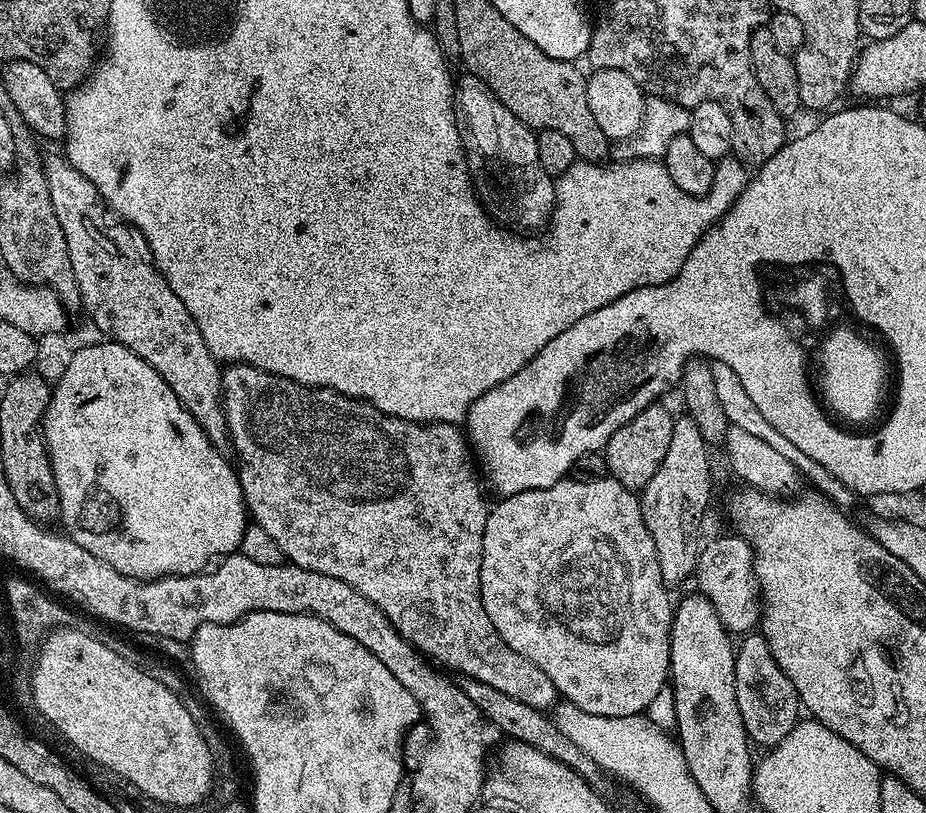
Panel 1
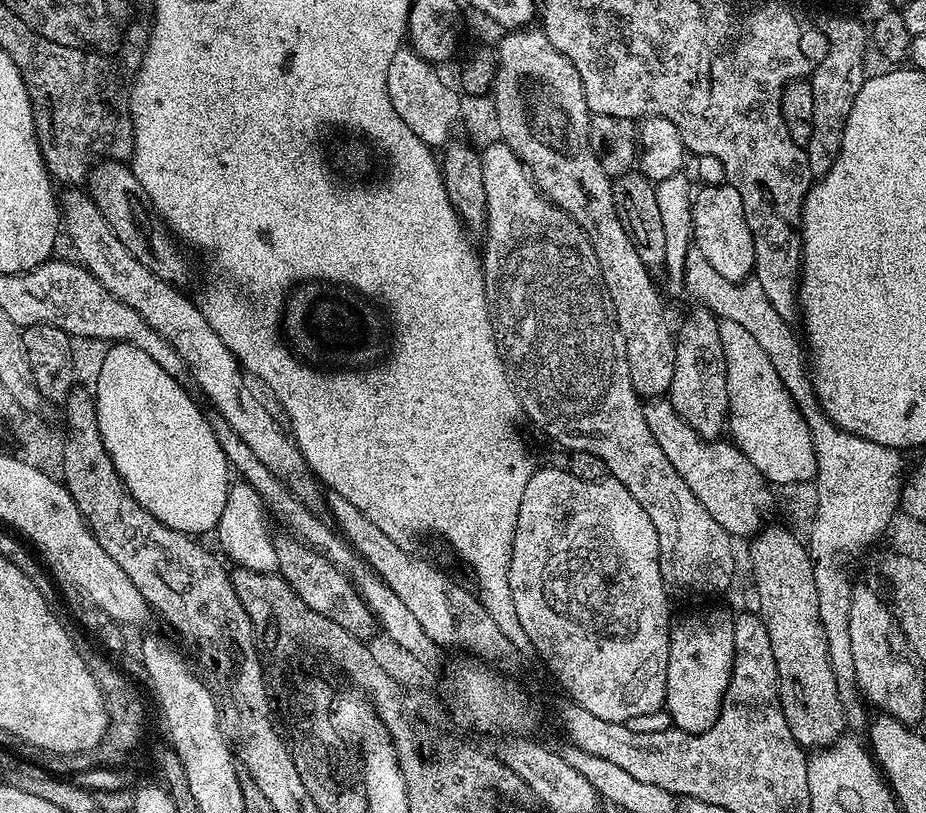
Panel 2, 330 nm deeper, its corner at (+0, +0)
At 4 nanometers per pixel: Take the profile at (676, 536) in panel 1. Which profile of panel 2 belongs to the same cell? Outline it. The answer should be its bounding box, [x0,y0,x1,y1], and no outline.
[666,308,728,440]

